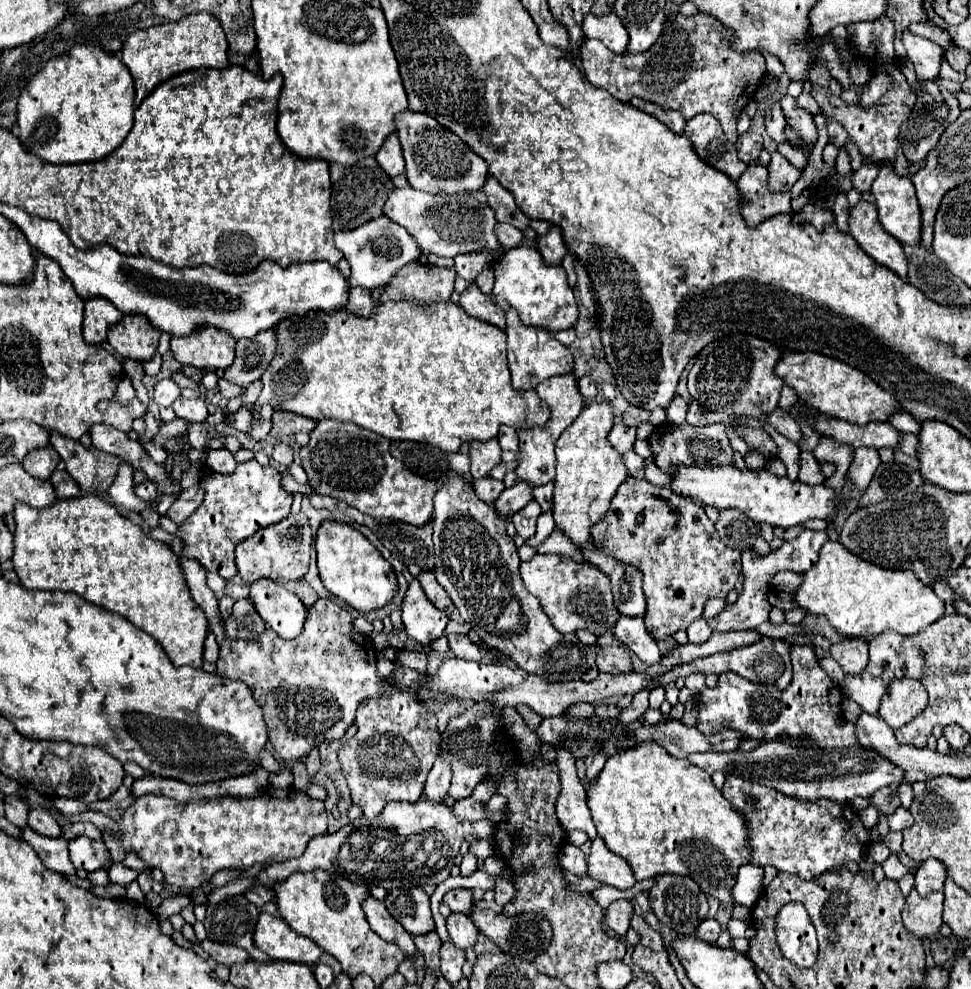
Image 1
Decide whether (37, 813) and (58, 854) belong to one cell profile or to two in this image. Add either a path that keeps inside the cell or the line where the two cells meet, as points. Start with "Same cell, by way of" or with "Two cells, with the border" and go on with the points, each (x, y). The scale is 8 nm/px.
Two cells, with the border (27, 826), (29, 826), (29, 828), (32, 828), (34, 831), (37, 831), (38, 833), (45, 835), (46, 837), (62, 837)

